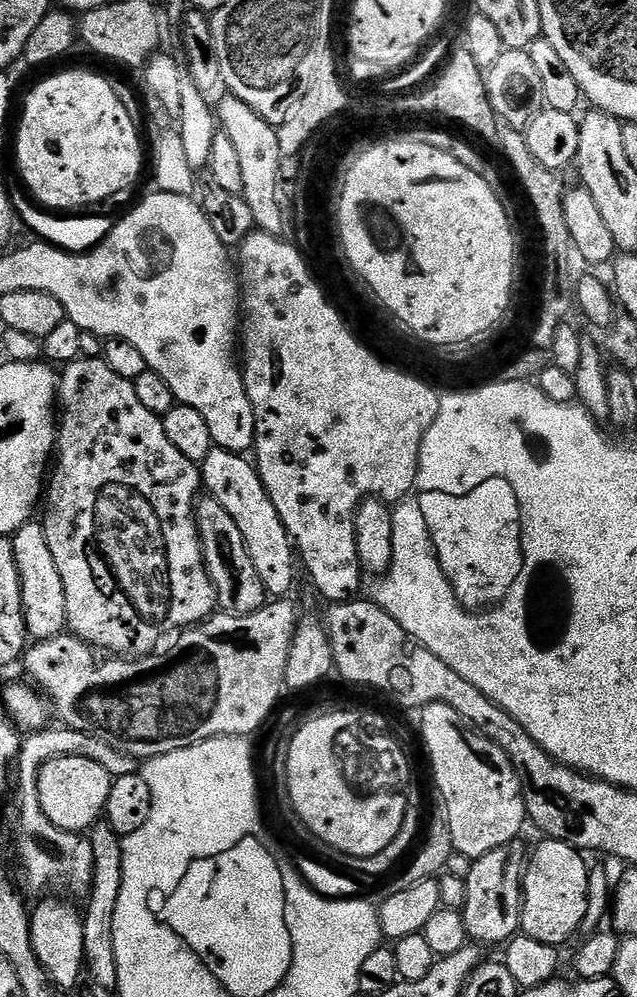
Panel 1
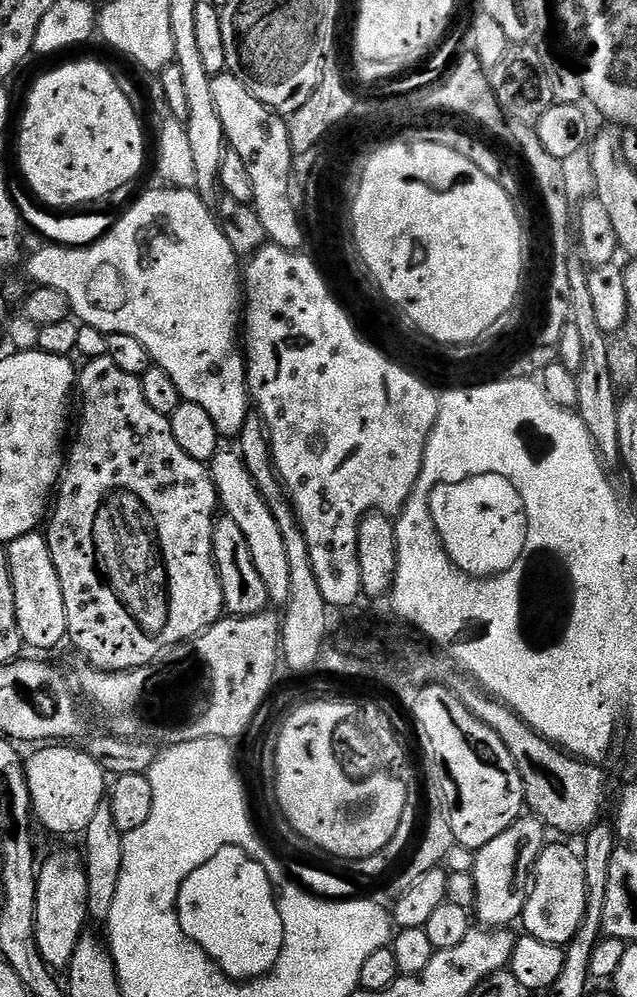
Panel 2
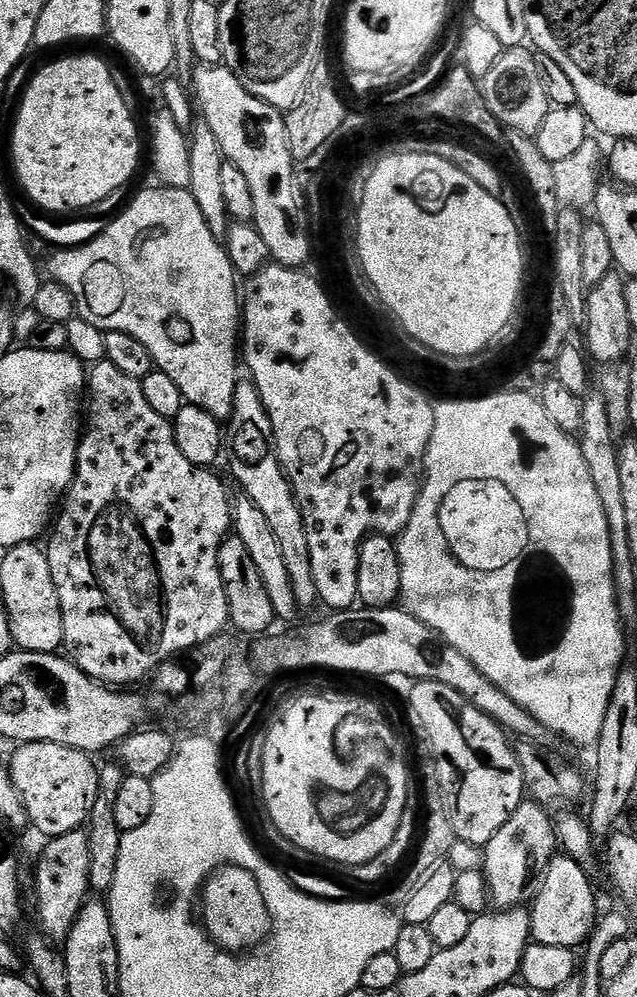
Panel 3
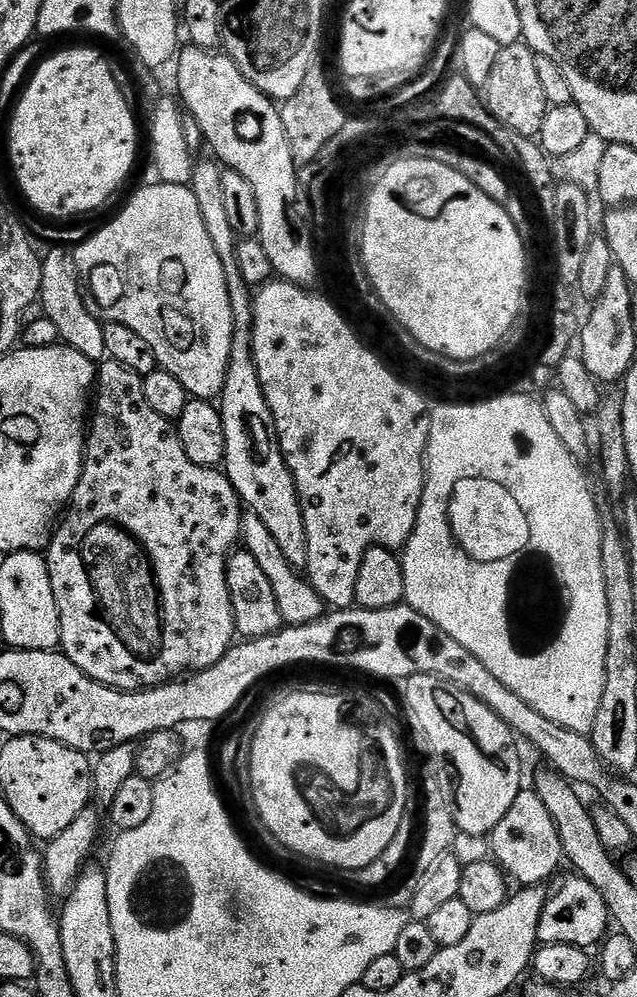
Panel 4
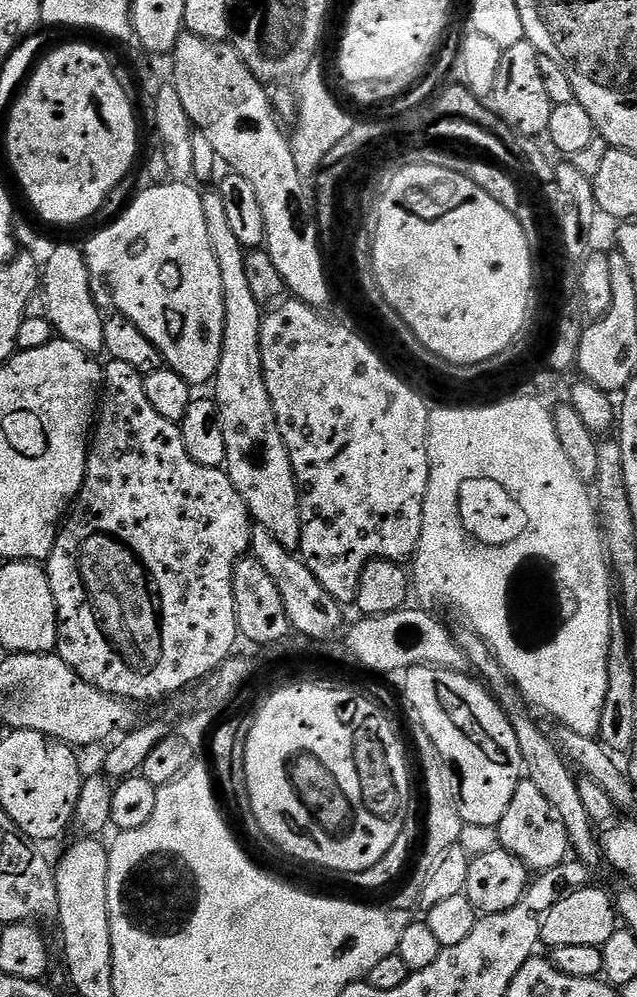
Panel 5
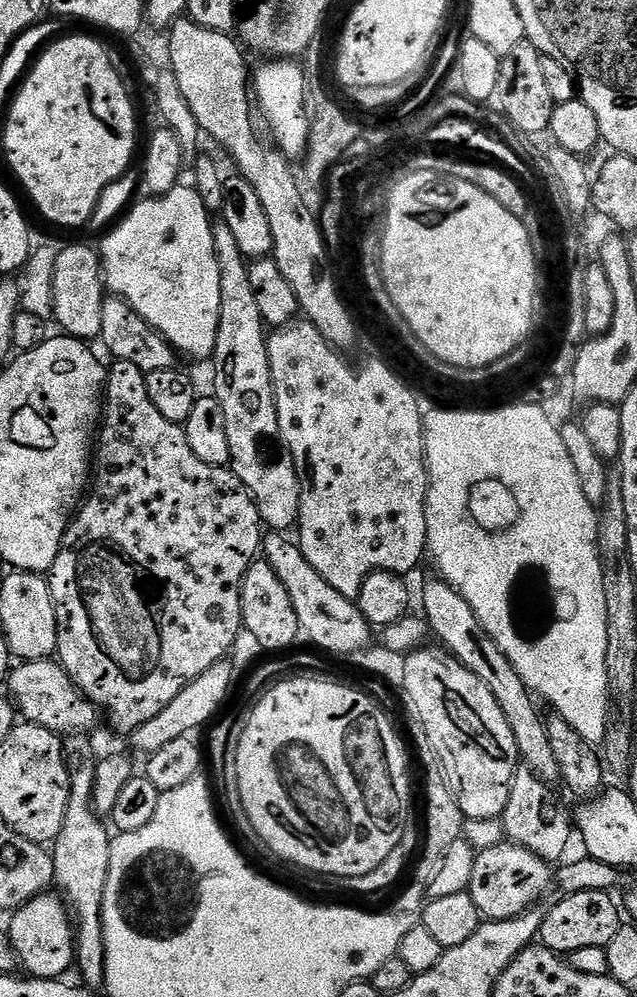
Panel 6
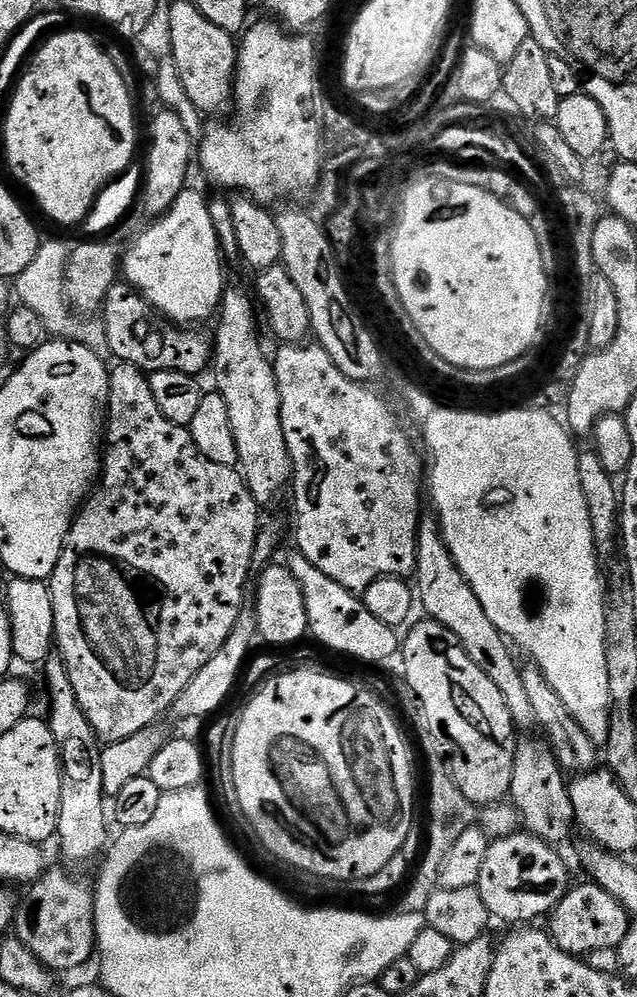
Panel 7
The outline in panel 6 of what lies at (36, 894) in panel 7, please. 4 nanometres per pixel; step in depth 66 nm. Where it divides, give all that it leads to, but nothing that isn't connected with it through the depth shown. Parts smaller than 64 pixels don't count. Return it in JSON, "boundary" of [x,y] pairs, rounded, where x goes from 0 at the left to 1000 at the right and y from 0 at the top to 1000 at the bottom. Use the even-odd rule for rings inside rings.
{"boundary":[[[82,895],[55,899],[47,905],[36,907],[20,914],[17,925],[13,925],[14,943],[25,955],[25,960],[38,972],[52,982],[86,983],[99,980],[108,972],[113,973],[119,961],[118,930],[111,916],[99,902]]]}

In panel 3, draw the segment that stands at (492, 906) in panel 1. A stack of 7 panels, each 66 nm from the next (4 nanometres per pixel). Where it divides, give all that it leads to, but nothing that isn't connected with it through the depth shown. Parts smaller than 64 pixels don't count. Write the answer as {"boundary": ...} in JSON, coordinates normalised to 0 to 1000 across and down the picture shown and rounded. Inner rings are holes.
{"boundary":[[[834,800],[824,801],[813,812],[801,816],[801,824],[794,824],[794,828],[788,828],[788,832],[782,832],[758,852],[757,874],[766,883],[771,906],[785,913],[818,910],[843,894],[856,871],[876,855],[873,827],[862,811]]]}

